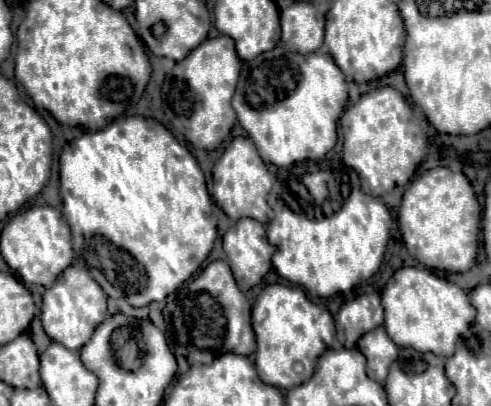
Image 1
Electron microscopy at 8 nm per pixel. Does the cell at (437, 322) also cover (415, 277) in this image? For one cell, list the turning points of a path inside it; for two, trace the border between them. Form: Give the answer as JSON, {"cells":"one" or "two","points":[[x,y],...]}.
{"cells":"one","points":[[437,318]]}

